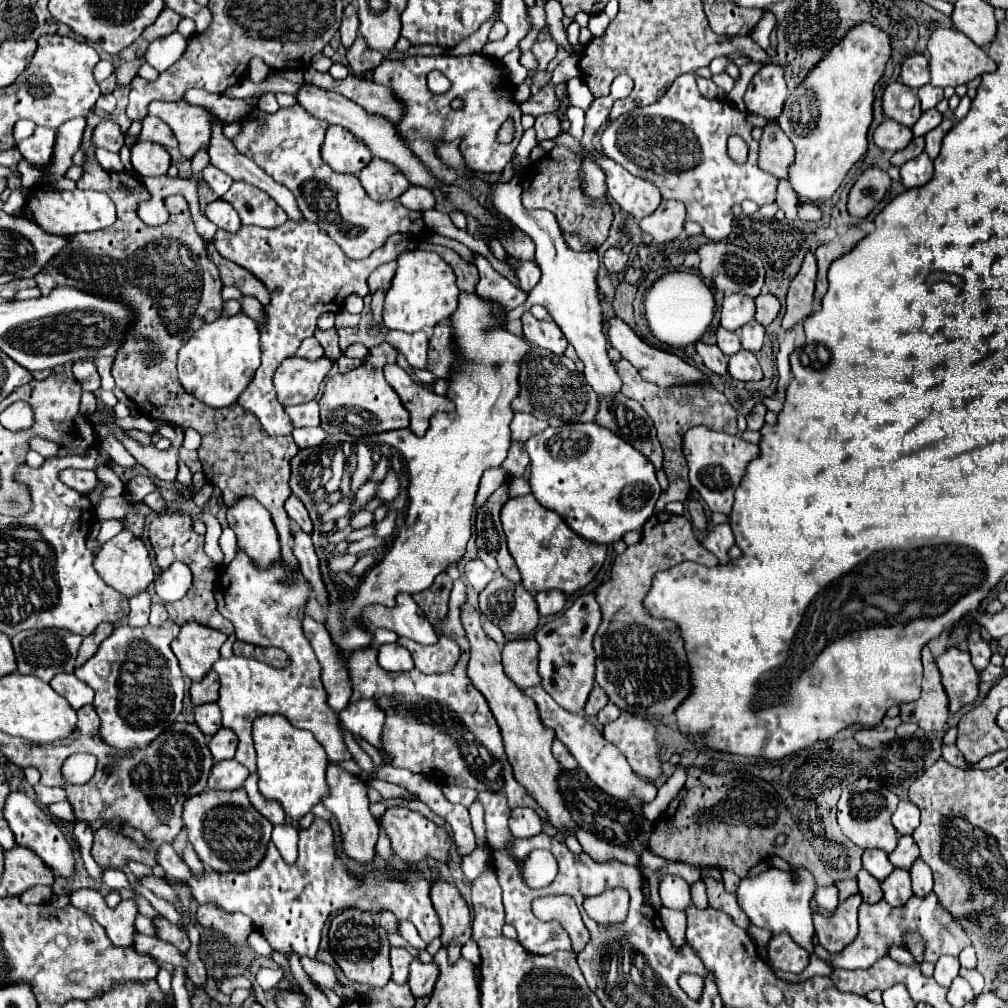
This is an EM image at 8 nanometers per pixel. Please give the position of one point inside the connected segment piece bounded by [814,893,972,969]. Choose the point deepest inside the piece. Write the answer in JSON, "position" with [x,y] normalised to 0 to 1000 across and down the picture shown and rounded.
{"position":[873,919]}

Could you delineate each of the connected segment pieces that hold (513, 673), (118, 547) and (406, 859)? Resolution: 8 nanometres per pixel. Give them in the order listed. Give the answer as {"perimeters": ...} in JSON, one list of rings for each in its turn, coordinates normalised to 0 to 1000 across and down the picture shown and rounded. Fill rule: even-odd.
{"perimeters":[[[[510,634],[498,644],[500,666],[516,684],[536,678],[532,644],[532,634]]],[[[127,525],[119,527],[113,535],[109,535],[107,539],[101,541],[97,551],[93,553],[93,564],[103,574],[103,578],[107,578],[109,582],[113,582],[115,586],[119,586],[125,592],[131,592],[131,590],[143,586],[153,576],[153,566],[149,561],[147,545],[143,543],[141,535],[133,533],[133,529]]],[[[387,801],[383,803],[383,807],[377,811],[375,814],[377,822],[385,828],[387,836],[389,836],[389,842],[391,846],[397,850],[397,854],[403,858],[403,860],[411,860],[415,858],[419,852],[423,850],[429,850],[431,854],[435,856],[444,856],[444,846],[446,846],[446,840],[448,840],[448,834],[446,834],[446,828],[440,820],[435,820],[431,818],[429,814],[425,814],[421,809],[417,809],[415,805],[409,805],[409,803],[401,803],[401,801]]]]}

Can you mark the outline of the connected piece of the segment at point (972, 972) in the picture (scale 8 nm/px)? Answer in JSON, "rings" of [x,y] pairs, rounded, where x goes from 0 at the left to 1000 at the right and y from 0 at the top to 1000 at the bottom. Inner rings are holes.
{"rings":[[[952,960],[951,967],[958,971],[964,979],[966,979],[966,986],[969,989],[972,983],[976,980],[976,970],[968,961]]]}

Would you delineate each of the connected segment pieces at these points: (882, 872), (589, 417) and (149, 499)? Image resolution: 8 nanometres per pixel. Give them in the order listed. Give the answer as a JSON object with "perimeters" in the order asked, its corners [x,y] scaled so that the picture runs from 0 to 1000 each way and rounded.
{"perimeters":[[[[861,842],[861,844],[857,844],[855,856],[857,856],[857,862],[865,870],[869,870],[871,874],[877,874],[887,864],[887,858],[881,852],[881,846],[873,844],[873,842]]],[[[528,344],[518,358],[516,366],[516,392],[510,396],[510,408],[528,410],[546,422],[560,422],[565,418],[589,418],[593,392],[579,378],[577,368],[562,352],[550,352],[544,346]]],[[[153,485],[151,489],[147,489],[147,491],[141,495],[141,499],[145,499],[145,501],[147,501],[151,507],[155,507],[157,511],[165,511],[165,509],[167,509],[165,497],[163,497],[163,493],[159,491],[157,485]]]]}

